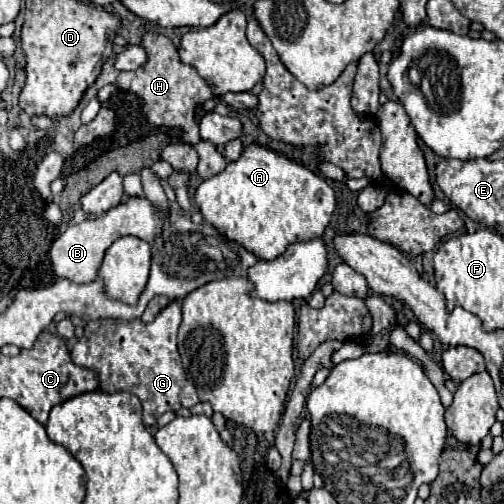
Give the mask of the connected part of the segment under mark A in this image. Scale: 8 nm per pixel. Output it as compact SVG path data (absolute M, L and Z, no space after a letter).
M251 144L239 160L207 180L195 190L195 204L203 218L227 240L233 240L255 254L259 260L275 260L293 242L319 238L335 210L335 192L303 164Z

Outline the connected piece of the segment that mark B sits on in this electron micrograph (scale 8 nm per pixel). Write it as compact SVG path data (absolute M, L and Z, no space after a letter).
M125 196L117 206L107 210L103 216L87 218L81 224L71 224L49 250L49 258L53 262L53 272L59 278L71 278L71 282L93 282L99 272L99 262L103 262L103 254L111 242L121 236L137 236L145 242L153 242L157 234L161 234L165 226L165 216L145 198L145 196Z

